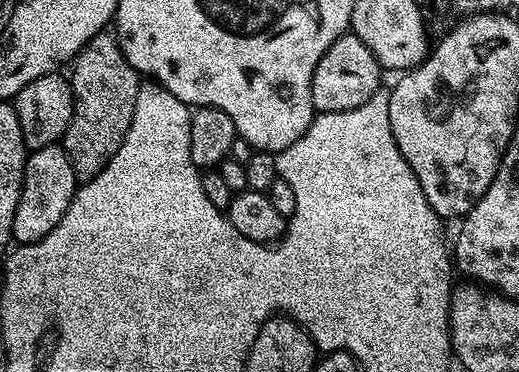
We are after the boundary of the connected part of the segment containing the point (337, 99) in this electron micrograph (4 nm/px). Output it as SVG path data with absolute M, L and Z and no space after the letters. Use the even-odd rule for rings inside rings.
M342 34L339 39L321 56L317 68L313 72L311 81L311 91L313 92L313 104L320 114L329 112L345 112L365 104L369 96L373 96L381 88L379 82L381 67L379 61L361 44L361 40L356 34Z

